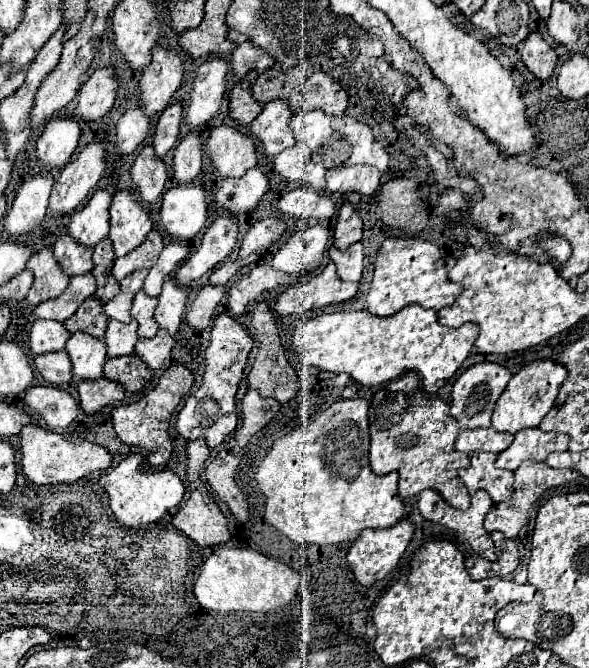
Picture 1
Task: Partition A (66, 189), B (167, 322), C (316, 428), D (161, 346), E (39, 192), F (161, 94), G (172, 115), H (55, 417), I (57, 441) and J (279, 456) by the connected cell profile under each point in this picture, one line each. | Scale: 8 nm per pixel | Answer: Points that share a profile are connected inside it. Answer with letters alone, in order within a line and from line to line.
A
B
C J
D
E
F
G
H
I

